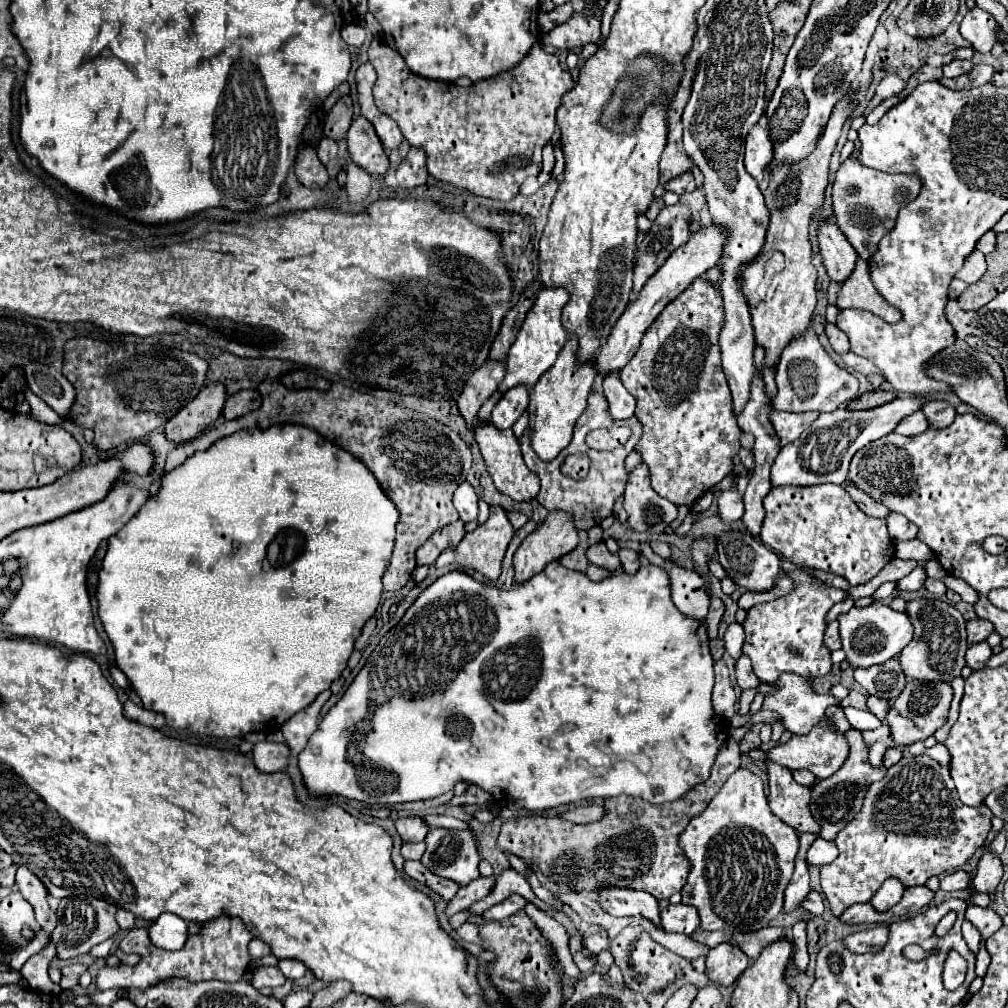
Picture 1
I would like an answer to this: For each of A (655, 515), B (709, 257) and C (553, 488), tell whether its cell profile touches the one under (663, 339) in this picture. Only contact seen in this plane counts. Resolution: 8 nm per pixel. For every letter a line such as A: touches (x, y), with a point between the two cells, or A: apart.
A: touches (654, 488)
B: touches (656, 317)
C: touches (642, 429)

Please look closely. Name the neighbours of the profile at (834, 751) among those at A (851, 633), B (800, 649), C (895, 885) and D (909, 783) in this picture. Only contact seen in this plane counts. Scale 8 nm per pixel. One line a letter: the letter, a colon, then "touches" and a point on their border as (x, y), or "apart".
A: apart
B: apart
C: apart
D: apart

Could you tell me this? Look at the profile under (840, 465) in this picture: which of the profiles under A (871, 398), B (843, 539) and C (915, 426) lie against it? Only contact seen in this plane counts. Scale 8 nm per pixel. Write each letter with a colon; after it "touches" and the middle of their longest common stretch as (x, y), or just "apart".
A: touches (872, 408)
B: touches (808, 485)
C: touches (904, 416)

